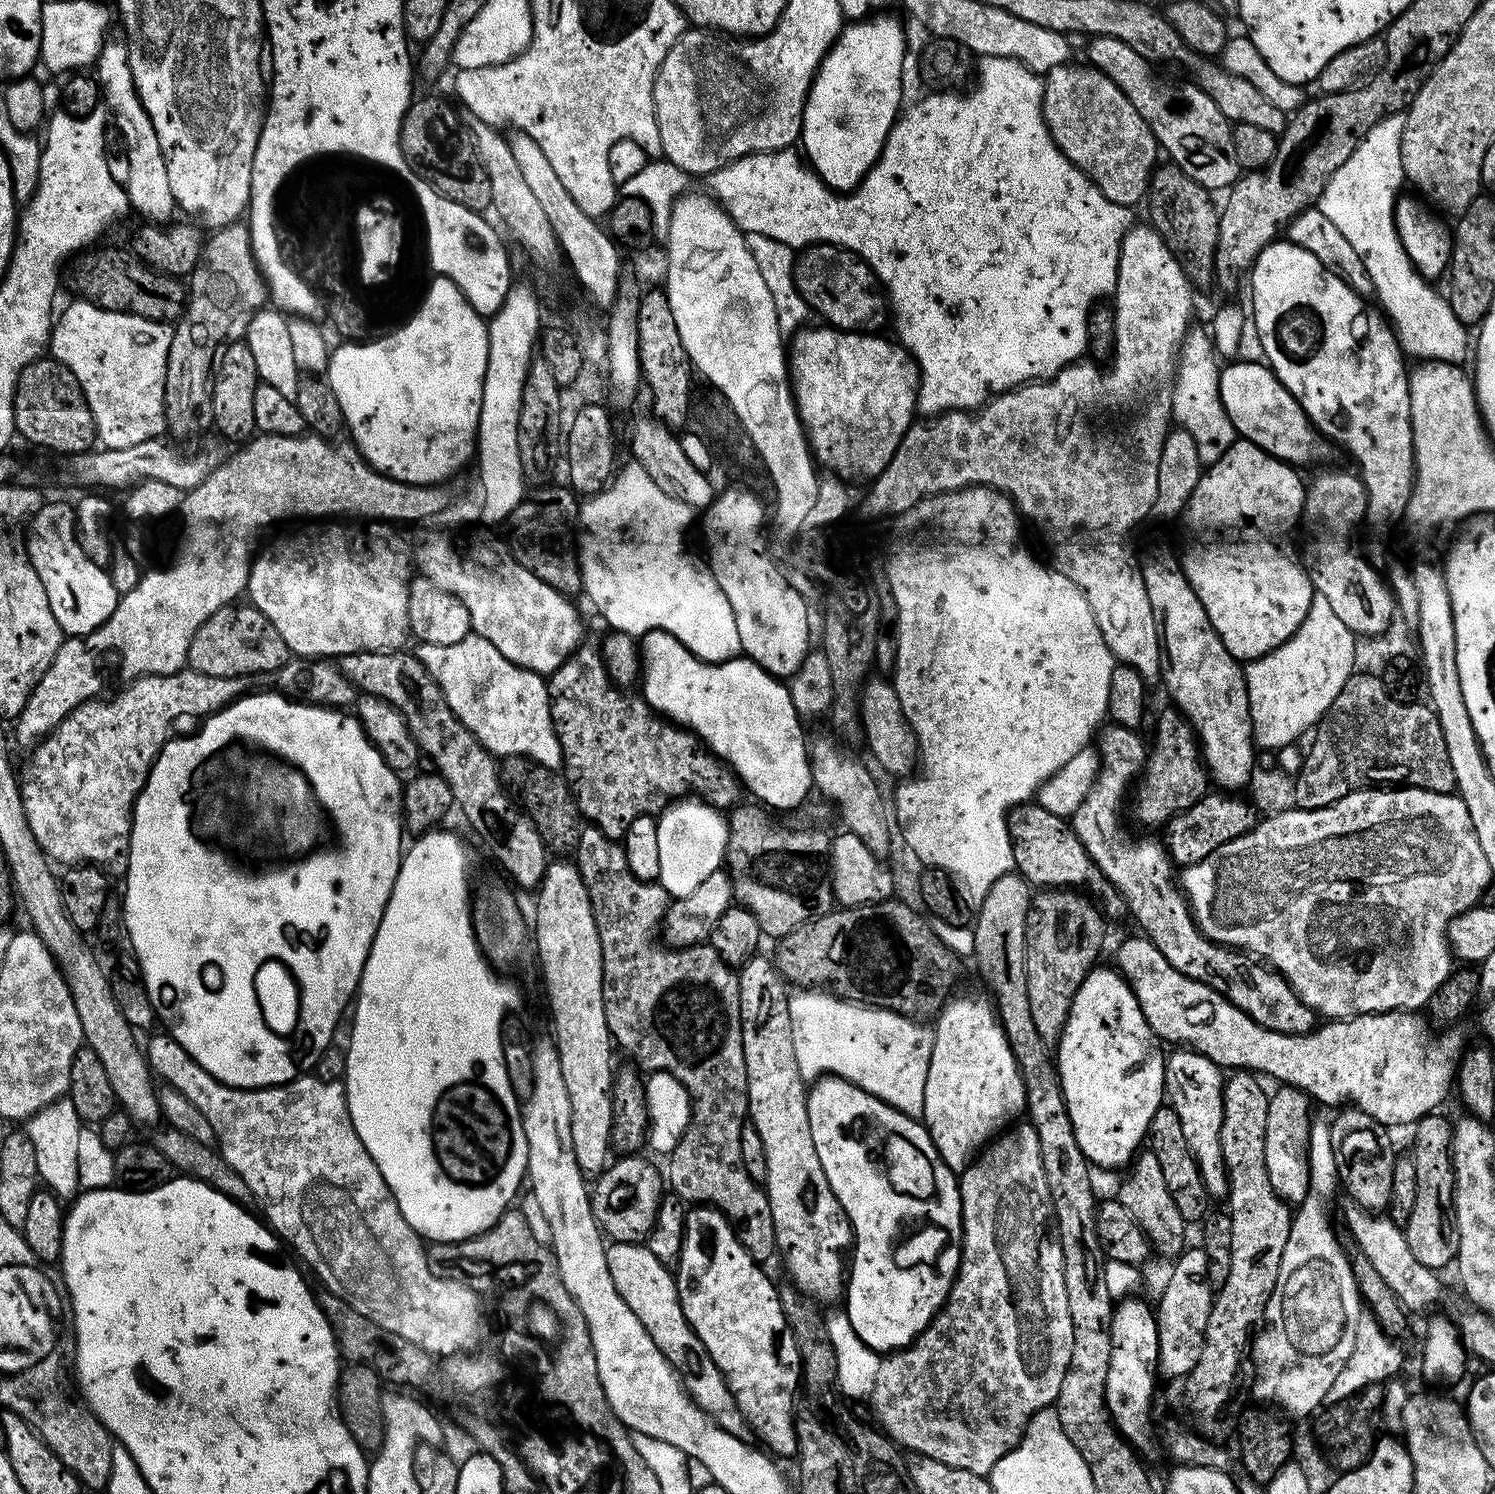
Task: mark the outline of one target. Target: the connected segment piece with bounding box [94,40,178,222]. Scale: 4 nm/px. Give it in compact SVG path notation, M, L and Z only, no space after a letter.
M112 40L103 44L94 64L94 75L100 85L103 99L116 115L116 124L124 135L125 146L128 147L124 152L128 169L125 170L124 176L122 175L122 183L129 205L133 209L137 208L144 215L145 221L171 221L172 211L177 211L178 205L170 190L170 174L166 174L166 158L162 154L162 145L158 143L158 134L154 134L154 126L134 86L134 78L128 65L127 45L122 42L116 44Z

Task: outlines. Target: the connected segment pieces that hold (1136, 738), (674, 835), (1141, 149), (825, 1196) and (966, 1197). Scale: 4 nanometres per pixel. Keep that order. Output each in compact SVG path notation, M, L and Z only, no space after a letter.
M1115 722L1109 725L1109 728L1101 727L1098 732L1100 772L1096 782L1070 817L1074 834L1088 851L1089 858L1104 879L1124 897L1130 916L1132 912L1133 918L1140 923L1139 931L1179 973L1225 993L1232 1004L1267 1029L1292 1035L1313 1031L1315 1012L1302 1003L1279 972L1266 966L1250 965L1245 953L1217 944L1200 931L1174 879L1174 872L1172 876L1172 857L1163 843L1152 836L1144 836L1140 841L1128 841L1120 825L1119 812L1134 778L1141 775L1146 759L1146 744L1140 741L1139 731L1124 728Z
M688 796L673 801L657 817L658 883L671 899L685 897L710 874L719 871L727 855L728 823L719 809L703 799Z
M1065 62L1058 65L1056 68L1051 68L1046 74L1044 80L1044 103L1042 109L1044 112L1044 121L1050 130L1050 134L1054 138L1054 142L1061 148L1064 155L1074 164L1079 164L1081 168L1085 169L1089 176L1100 185L1101 190L1107 194L1108 199L1114 201L1116 204L1123 204L1125 206L1133 206L1145 199L1148 181L1157 167L1156 152L1158 156L1158 145L1150 126L1143 120L1142 115L1138 114L1138 110L1131 105L1130 99L1126 94L1119 89L1119 87L1109 78L1106 73L1097 71L1095 67L1085 66L1086 68L1071 68L1071 63Z
M757 954L745 964L739 965L740 977L740 1029L742 1030L742 1054L746 1058L748 1075L747 1119L758 1130L762 1146L766 1150L766 1195L770 1202L770 1214L774 1222L774 1234L779 1255L784 1255L784 1268L796 1291L821 1305L832 1304L846 1292L846 1256L853 1247L852 1222L838 1202L830 1182L818 1162L818 1150L814 1150L814 1138L810 1134L806 1081L800 1075L794 1054L792 1023L788 1009L789 993L775 963L763 954Z
M1020 1122L1015 1126L1009 1127L1003 1134L997 1135L995 1139L991 1141L977 1155L976 1159L959 1173L958 1183L960 1185L960 1226L962 1229L962 1243L960 1246L960 1270L956 1273L956 1279L952 1281L952 1289L948 1291L948 1299L944 1301L943 1306L937 1312L936 1317L931 1320L926 1326L926 1330L923 1332L913 1344L908 1345L907 1348L900 1349L899 1352L893 1352L882 1363L880 1372L880 1384L882 1385L882 1394L884 1392L884 1425L882 1425L883 1431L887 1433L889 1437L901 1449L907 1450L909 1453L918 1456L929 1456L934 1458L938 1462L946 1462L946 1466L954 1466L958 1470L970 1470L974 1474L979 1476L988 1476L991 1473L992 1468L998 1462L998 1458L1002 1458L1007 1454L1010 1449L1015 1448L1021 1440L1024 1439L1026 1433L1029 1431L1032 1419L1039 1414L1043 1408L1048 1408L1056 1399L1061 1399L1064 1392L1064 1379L1068 1376L1068 1367L1070 1366L1070 1354L1074 1350L1074 1326L1070 1322L1070 1302L1066 1302L1066 1278L1064 1277L1064 1255L1062 1254L1062 1246L1060 1245L1060 1234L1056 1230L1056 1208L1052 1205L1052 1199L1050 1198L1050 1186L1046 1186L1046 1170L1042 1166L1042 1154L1040 1153L1040 1147L1038 1146L1038 1136L1034 1130L1032 1124L1027 1122Z

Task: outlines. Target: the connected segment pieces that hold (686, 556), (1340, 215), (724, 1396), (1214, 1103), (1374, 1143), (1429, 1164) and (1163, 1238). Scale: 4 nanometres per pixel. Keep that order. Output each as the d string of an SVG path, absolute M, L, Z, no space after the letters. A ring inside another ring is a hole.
M629 462L628 465L621 467L615 473L614 479L608 487L594 496L587 497L580 505L579 523L582 525L582 532L588 535L588 541L584 544L584 549L579 549L578 559L582 565L582 592L588 595L588 600L594 607L600 611L600 616L609 625L609 629L617 632L625 632L626 635L633 638L643 637L645 632L652 632L656 628L661 628L664 632L669 632L675 640L692 655L700 660L709 662L719 662L721 660L730 660L741 655L740 639L738 638L738 626L734 622L734 610L730 610L730 602L724 593L723 583L716 580L708 573L708 568L704 565L704 560L688 545L688 531L692 528L692 516L694 510L686 502L678 502L678 498L670 498L670 494L662 494L658 486L650 479L650 474L642 470L642 466L635 462Z
M1379 122L1369 129L1360 140L1353 153L1346 158L1327 182L1321 192L1318 207L1322 214L1330 218L1338 228L1339 233L1353 246L1355 253L1365 267L1375 288L1374 296L1380 299L1379 307L1383 315L1394 325L1396 339L1399 340L1401 349L1409 357L1417 356L1417 361L1446 360L1451 364L1463 365L1464 359L1470 356L1470 340L1468 344L1469 329L1454 314L1454 310L1448 305L1447 299L1440 296L1432 289L1433 285L1424 279L1424 275L1410 262L1402 242L1398 238L1396 229L1396 202L1400 183L1405 183L1404 167L1402 166L1402 130L1403 123L1386 124Z
M612 1242L607 1245L606 1251L610 1278L614 1278L618 1294L626 1302L626 1306L634 1310L642 1326L646 1326L651 1340L679 1373L685 1388L689 1390L699 1407L717 1419L728 1432L739 1436L745 1435L748 1424L743 1413L734 1407L734 1397L727 1381L682 1314L673 1273L662 1262L658 1262L652 1251L640 1242Z
M1178 1048L1165 1059L1164 1086L1170 1106L1182 1125L1186 1146L1195 1155L1209 1197L1220 1198L1229 1189L1228 1171L1221 1150L1220 1132L1224 1124L1224 1081L1220 1066L1189 1048ZM1174 1052L1174 1053L1172 1053Z
M1344 1106L1335 1117L1331 1117L1332 1145L1334 1146L1334 1158L1336 1159L1336 1175L1339 1183L1348 1191L1347 1199L1365 1212L1380 1214L1389 1207L1391 1202L1391 1191L1394 1190L1394 1166L1398 1152L1392 1149L1392 1136L1385 1125L1379 1124L1370 1114L1366 1114L1360 1108Z
M1440 1114L1425 1116L1414 1128L1417 1196L1414 1198L1409 1222L1402 1229L1414 1257L1425 1267L1441 1270L1455 1261L1460 1235L1456 1232L1456 1218L1452 1211L1452 1191L1456 1181L1452 1172L1452 1124L1436 1115Z
M1144 1150L1135 1157L1131 1165L1132 1173L1128 1176L1128 1181L1120 1188L1118 1201L1121 1206L1128 1211L1137 1226L1141 1228L1147 1236L1151 1251L1160 1256L1170 1256L1176 1258L1184 1252L1184 1228L1186 1221L1182 1214L1178 1214L1178 1206L1174 1198L1170 1198L1170 1190L1166 1190L1166 1178L1162 1178L1162 1166L1158 1166L1158 1158L1150 1150Z

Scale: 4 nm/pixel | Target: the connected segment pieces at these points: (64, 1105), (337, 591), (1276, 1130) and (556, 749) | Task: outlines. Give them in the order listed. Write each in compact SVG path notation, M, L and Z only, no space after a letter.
M61 1098L55 1104L35 1112L26 1122L26 1135L34 1146L36 1174L61 1201L68 1202L81 1191L78 1174L78 1134L82 1121L74 1102Z
M372 522L367 526L360 526L364 528L324 528L321 532L312 532L309 536L300 536L297 540L292 540L288 545L285 546L281 552L276 552L273 556L264 556L261 555L259 559L253 563L252 573L250 574L250 578L248 579L248 586L246 589L246 596L249 600L251 607L258 609L262 613L265 618L272 623L274 626L274 630L278 630L278 634L282 634L282 642L286 642L286 646L288 647L289 653L298 655L300 658L339 658L341 656L345 656L346 654L354 654L355 652L399 652L401 649L405 647L404 644L408 640L408 632L410 633L410 625L408 623L408 590L410 585L413 583L412 580L412 556L408 553L408 544L403 540L402 537L399 536L397 529L395 527L389 526L384 522Z
M1281 1085L1277 1089L1276 1093L1271 1093L1268 1102L1265 1164L1276 1195L1287 1203L1300 1204L1308 1195L1311 1172L1308 1142L1312 1102L1307 1093L1293 1085Z
M469 634L463 636L453 644L420 644L414 648L414 654L424 664L424 669L430 673L433 680L442 690L444 700L450 710L462 722L466 730L472 732L474 738L480 742L487 752L497 758L522 756L535 760L546 770L559 769L564 763L564 755L560 750L560 743L556 738L556 731L550 718L548 705L548 686L545 677L529 668L519 668L510 662L486 638Z

